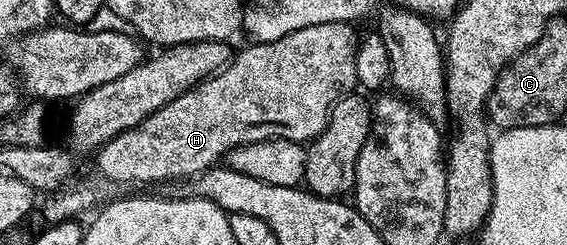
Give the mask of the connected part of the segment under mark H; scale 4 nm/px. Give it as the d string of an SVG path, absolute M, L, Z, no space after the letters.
M346 21L320 23L302 27L298 31L290 31L290 35L282 35L282 39L277 41L249 44L249 49L244 49L241 53L239 50L220 72L200 81L190 91L178 95L178 99L166 103L166 107L154 111L154 115L142 119L142 123L122 131L117 137L100 146L95 154L96 173L90 174L85 181L77 180L43 198L45 219L48 223L55 223L79 218L79 213L86 212L91 205L99 206L113 200L117 196L116 185L148 185L151 181L172 181L175 177L197 177L199 173L211 169L231 149L248 141L315 141L317 135L326 127L332 106L341 97L351 94L358 85L358 33L352 29L355 28Z

